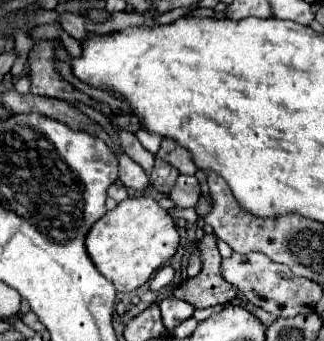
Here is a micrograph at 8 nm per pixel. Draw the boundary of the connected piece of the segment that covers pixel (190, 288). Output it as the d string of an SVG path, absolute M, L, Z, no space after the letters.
M205 234L199 244L199 252L203 262L201 272L197 274L197 278L189 278L179 288L175 288L173 296L189 302L193 308L209 308L235 298L237 290L231 288L229 282L225 282L219 274L221 256L217 250L215 234Z

